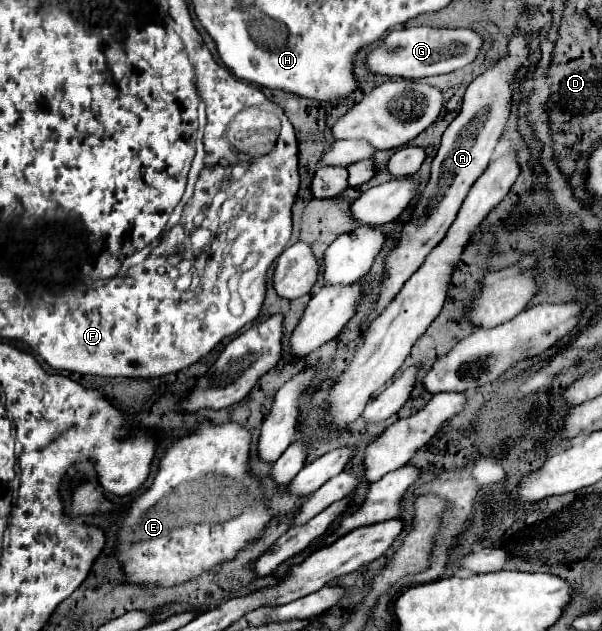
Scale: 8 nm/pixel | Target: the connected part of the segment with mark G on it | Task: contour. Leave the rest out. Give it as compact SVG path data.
M403 28L387 34L377 46L365 56L365 66L371 74L381 74L389 78L421 80L427 76L449 74L457 68L471 64L481 48L483 40L473 30L443 30L443 28Z

